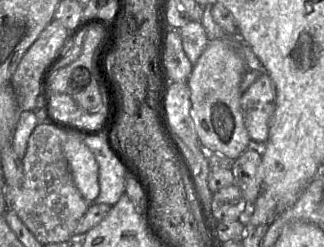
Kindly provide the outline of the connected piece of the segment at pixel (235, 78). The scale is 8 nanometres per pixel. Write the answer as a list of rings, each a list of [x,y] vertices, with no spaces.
[[[212,40],[208,42],[187,81],[192,118],[201,145],[207,152],[215,152],[232,160],[254,147],[240,107],[240,84],[245,73],[246,65],[242,58],[223,41]]]

